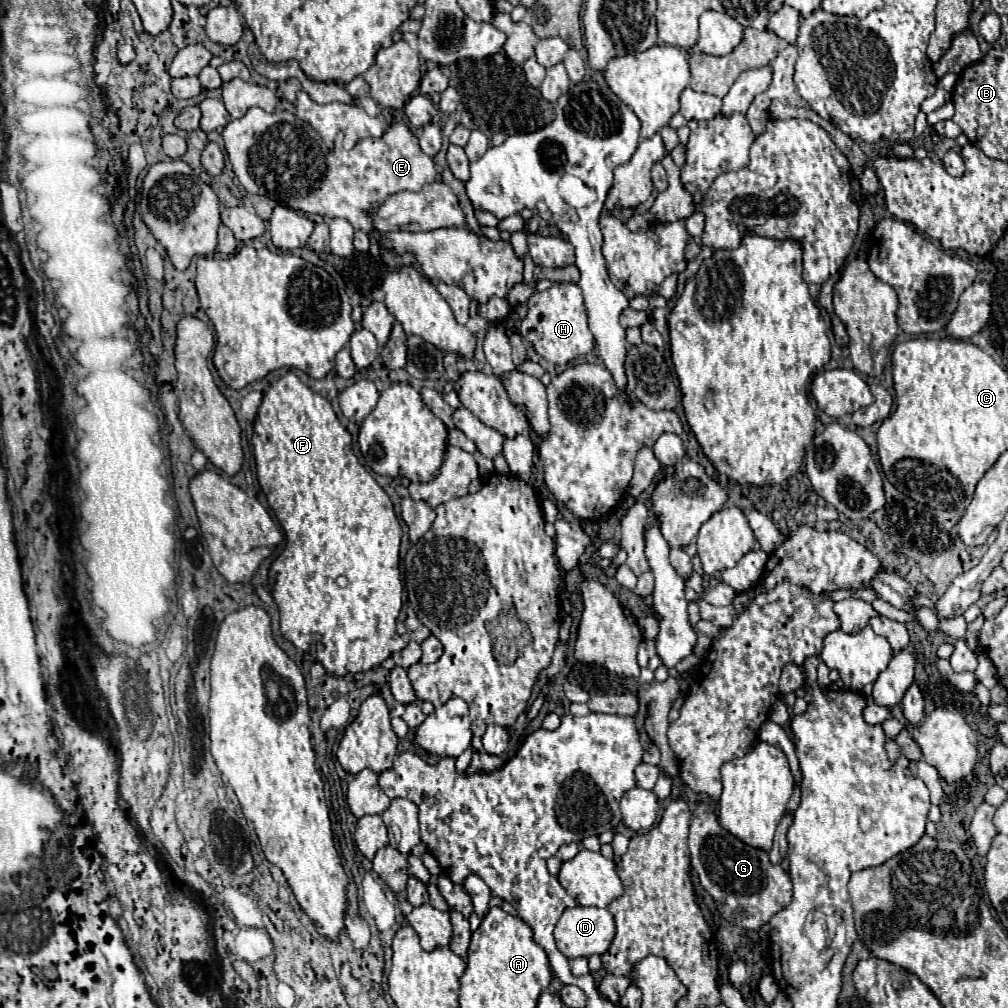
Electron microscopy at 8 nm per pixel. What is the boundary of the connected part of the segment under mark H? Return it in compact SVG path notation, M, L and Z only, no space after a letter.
M559 283L559 285L549 287L543 293L533 293L527 307L529 307L529 313L521 321L519 331L523 339L529 341L533 349L547 361L565 365L595 349L595 339L587 325L587 313L585 313L585 303L583 303L579 285Z

